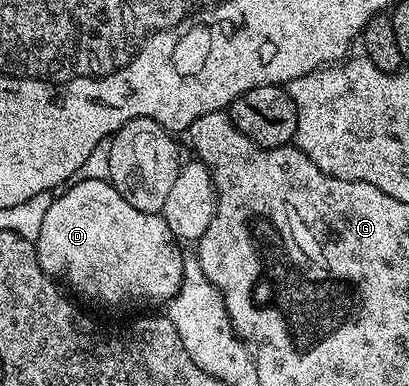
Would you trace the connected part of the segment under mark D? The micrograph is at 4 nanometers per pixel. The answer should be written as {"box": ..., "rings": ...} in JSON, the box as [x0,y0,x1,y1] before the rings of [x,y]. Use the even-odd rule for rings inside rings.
{"box":[36,179,184,308],"rings":[[[109,179],[80,182],[78,186],[73,186],[72,189],[69,189],[64,197],[54,198],[52,206],[48,206],[48,210],[42,219],[36,247],[38,249],[38,264],[45,270],[47,276],[54,277],[55,281],[61,282],[63,285],[71,284],[80,295],[87,296],[88,299],[95,300],[98,304],[107,304],[110,308],[122,308],[125,304],[130,303],[162,304],[162,306],[166,306],[169,305],[171,298],[178,293],[182,285],[184,252],[178,249],[180,247],[179,241],[175,239],[165,218],[156,212],[136,210],[136,206],[132,206],[132,202],[124,202],[124,198],[110,183]]]}

